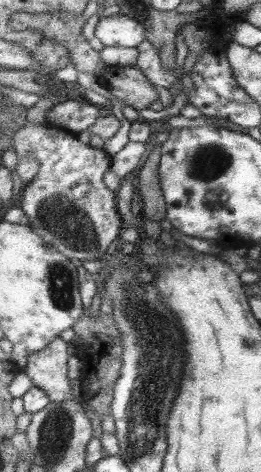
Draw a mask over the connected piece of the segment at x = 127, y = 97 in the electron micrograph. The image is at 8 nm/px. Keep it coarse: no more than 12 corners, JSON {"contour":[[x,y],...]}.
{"contour":[[106,65],[96,75],[123,106],[159,100],[135,67]]}

